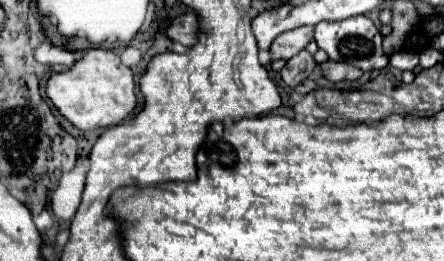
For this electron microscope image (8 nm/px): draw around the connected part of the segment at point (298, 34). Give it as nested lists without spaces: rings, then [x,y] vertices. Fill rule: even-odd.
[[[303,26],[303,28],[283,32],[271,44],[271,50],[269,50],[271,60],[289,60],[289,58],[293,58],[311,40],[313,40],[313,28],[311,26]]]

